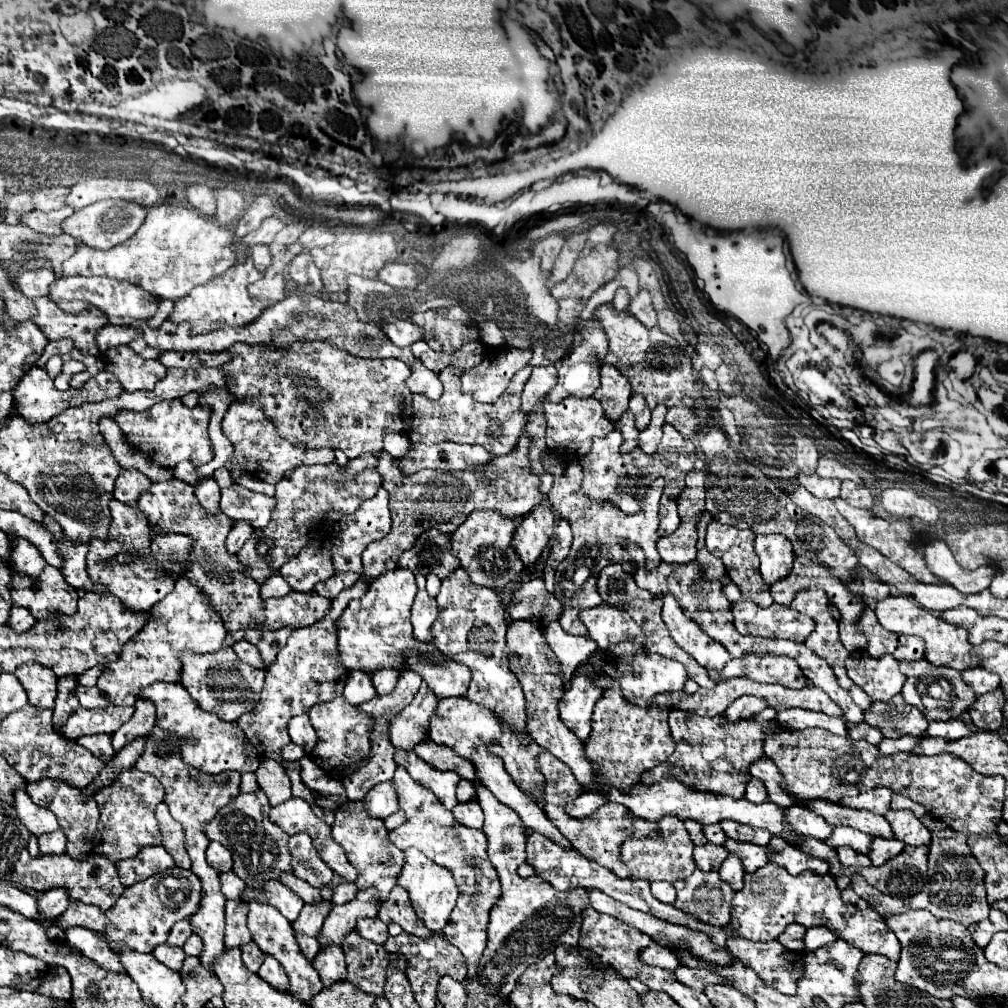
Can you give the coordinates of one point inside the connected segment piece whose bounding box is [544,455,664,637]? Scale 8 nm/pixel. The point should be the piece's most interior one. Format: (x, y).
(601, 532)

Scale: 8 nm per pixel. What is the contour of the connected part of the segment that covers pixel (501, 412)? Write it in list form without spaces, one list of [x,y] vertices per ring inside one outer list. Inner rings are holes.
[[[526,365],[520,369],[508,389],[498,397],[494,403],[476,403],[472,401],[472,395],[464,395],[460,389],[460,369],[448,367],[438,373],[444,391],[438,401],[432,401],[424,395],[414,395],[412,399],[412,433],[418,431],[418,441],[424,445],[434,445],[442,441],[454,441],[454,443],[468,443],[468,445],[482,445],[488,453],[506,455],[516,447],[518,437],[522,435],[522,429],[526,425],[526,413],[520,407],[520,395],[524,389],[524,383],[528,381],[532,367]]]

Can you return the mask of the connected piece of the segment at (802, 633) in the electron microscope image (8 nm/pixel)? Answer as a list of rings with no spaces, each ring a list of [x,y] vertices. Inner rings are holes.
[[[744,599],[738,605],[732,605],[732,613],[734,627],[740,635],[758,635],[768,639],[790,639],[796,643],[804,643],[804,639],[814,629],[812,617],[778,603],[762,609]]]

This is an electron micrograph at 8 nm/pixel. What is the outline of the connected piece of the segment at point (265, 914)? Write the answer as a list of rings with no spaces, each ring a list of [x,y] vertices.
[[[248,901],[250,905],[250,913],[248,913],[248,929],[252,931],[254,941],[258,943],[258,947],[266,953],[276,957],[276,961],[284,967],[286,975],[290,977],[290,993],[300,999],[300,1001],[310,1001],[316,993],[320,993],[322,989],[322,981],[316,973],[316,969],[312,967],[312,963],[300,953],[300,947],[296,943],[296,937],[292,933],[292,925],[288,925],[286,917],[282,917],[282,913],[278,913],[274,907],[270,905],[262,905],[258,901]]]

